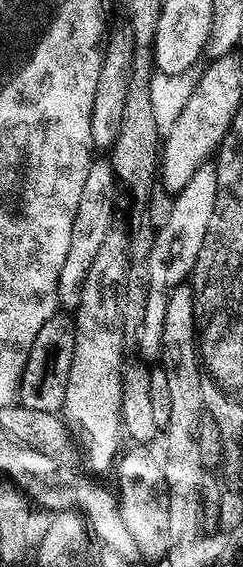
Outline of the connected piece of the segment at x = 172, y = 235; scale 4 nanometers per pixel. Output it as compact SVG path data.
M208 160L199 168L195 168L195 176L187 180L187 185L178 192L172 199L169 211L165 214L165 223L156 227L151 244L151 256L147 256L147 316L140 333L147 336L151 334L151 339L147 340L141 336L137 339L137 346L147 357L156 359L161 352L161 341L163 340L163 316L167 313L167 300L169 293L175 287L182 285L192 275L195 264L199 260L199 248L203 248L203 236L207 236L207 228L211 224L211 216L215 212L215 196L219 192L223 179L217 174L216 161Z

